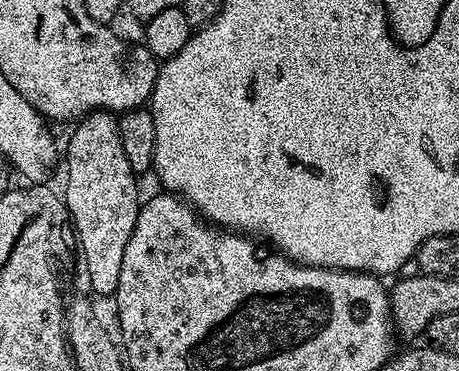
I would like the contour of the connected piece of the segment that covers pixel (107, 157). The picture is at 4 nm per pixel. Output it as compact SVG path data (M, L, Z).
M93 110L79 119L71 130L72 135L68 138L68 179L64 182L62 202L68 207L71 225L76 225L76 234L80 237L84 270L93 290L91 293L112 296L122 272L122 252L126 252L130 232L134 232L142 205L142 198L136 195L137 175L130 168L130 160L126 160L115 113Z

